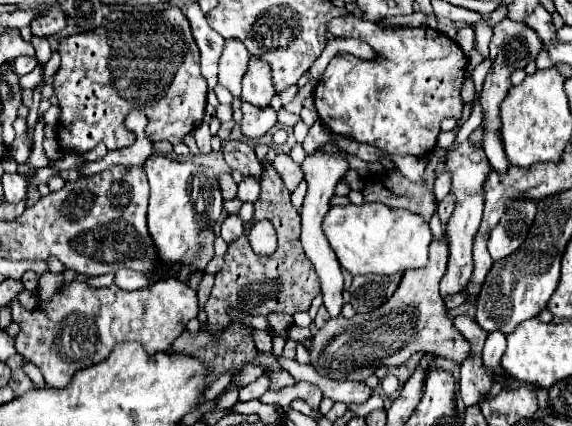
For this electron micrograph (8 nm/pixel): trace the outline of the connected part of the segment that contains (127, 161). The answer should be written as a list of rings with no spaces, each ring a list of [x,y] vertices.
[[[140,134],[132,146],[128,146],[124,150],[112,150],[98,162],[86,162],[84,168],[80,170],[80,174],[90,176],[90,174],[102,172],[110,166],[124,166],[124,168],[142,166],[150,154],[152,154],[152,144],[148,142],[148,138],[144,138],[144,134]]]

